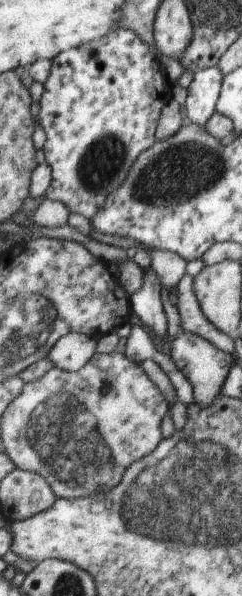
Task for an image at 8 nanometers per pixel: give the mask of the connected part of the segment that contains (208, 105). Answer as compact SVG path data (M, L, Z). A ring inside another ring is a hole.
M216 65L196 71L193 74L191 82L186 89L185 102L181 105L183 115L189 118L191 124L204 127L206 121L214 114L214 107L218 98L222 77L221 70Z

